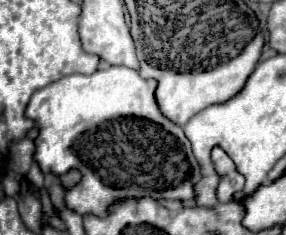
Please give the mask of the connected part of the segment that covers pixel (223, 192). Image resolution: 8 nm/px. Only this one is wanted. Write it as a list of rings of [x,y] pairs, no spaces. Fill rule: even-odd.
[[[220,146],[212,148],[212,164],[220,176],[220,184],[216,188],[218,202],[234,202],[234,194],[244,188],[244,176],[236,170],[236,164]]]

